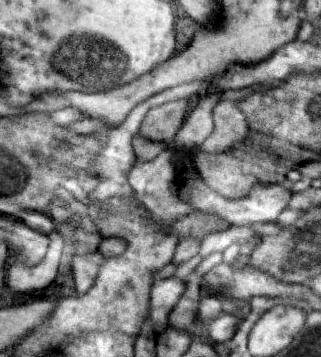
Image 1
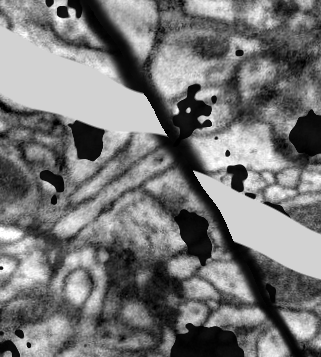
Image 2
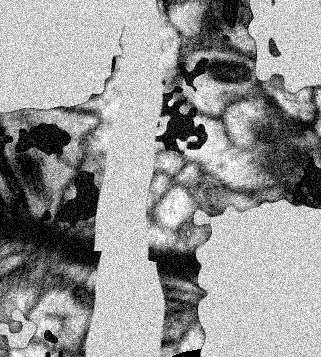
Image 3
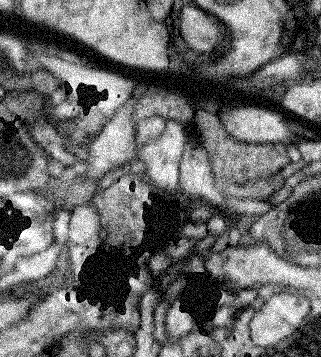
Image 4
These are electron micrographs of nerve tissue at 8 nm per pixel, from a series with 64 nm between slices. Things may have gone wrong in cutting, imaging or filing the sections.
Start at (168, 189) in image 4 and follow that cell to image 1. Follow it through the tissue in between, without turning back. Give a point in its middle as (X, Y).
(156, 185)

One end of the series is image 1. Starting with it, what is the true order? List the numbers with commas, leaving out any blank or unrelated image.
1, 4, 2, 3

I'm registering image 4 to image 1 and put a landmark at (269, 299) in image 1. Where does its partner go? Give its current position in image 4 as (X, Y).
(272, 286)

